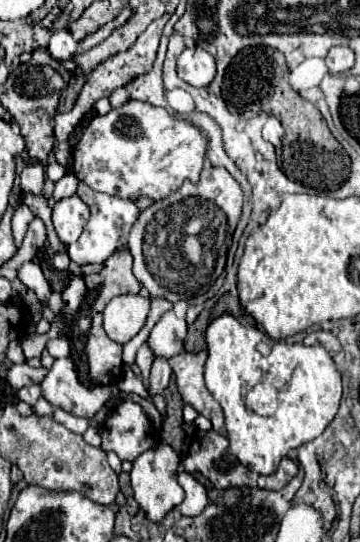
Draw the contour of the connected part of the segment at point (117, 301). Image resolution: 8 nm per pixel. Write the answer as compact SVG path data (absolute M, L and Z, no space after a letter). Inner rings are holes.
M117 295L113 297L103 313L103 327L105 333L125 345L131 341L139 329L145 325L145 319L149 315L151 301L141 295Z

